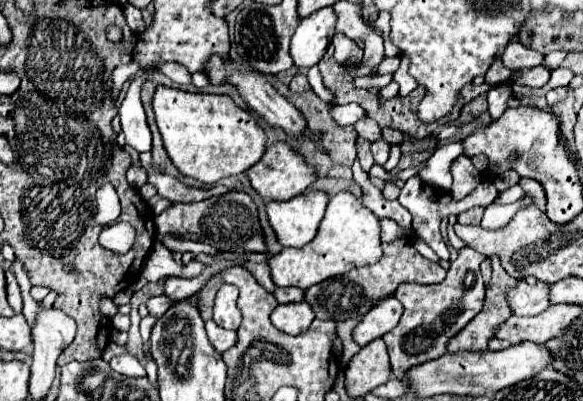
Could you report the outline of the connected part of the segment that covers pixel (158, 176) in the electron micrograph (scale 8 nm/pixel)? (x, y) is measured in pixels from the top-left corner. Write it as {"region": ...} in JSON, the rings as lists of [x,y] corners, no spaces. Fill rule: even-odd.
{"region":[[[152,169],[148,171],[148,183],[158,189],[158,195],[166,197],[172,203],[178,203],[178,201],[194,203],[194,201],[202,201],[208,197],[218,197],[218,195],[224,195],[230,191],[224,185],[214,185],[208,189],[192,189],[192,187],[186,187],[184,183],[180,183],[178,179],[164,175],[164,173],[154,173]]]}

